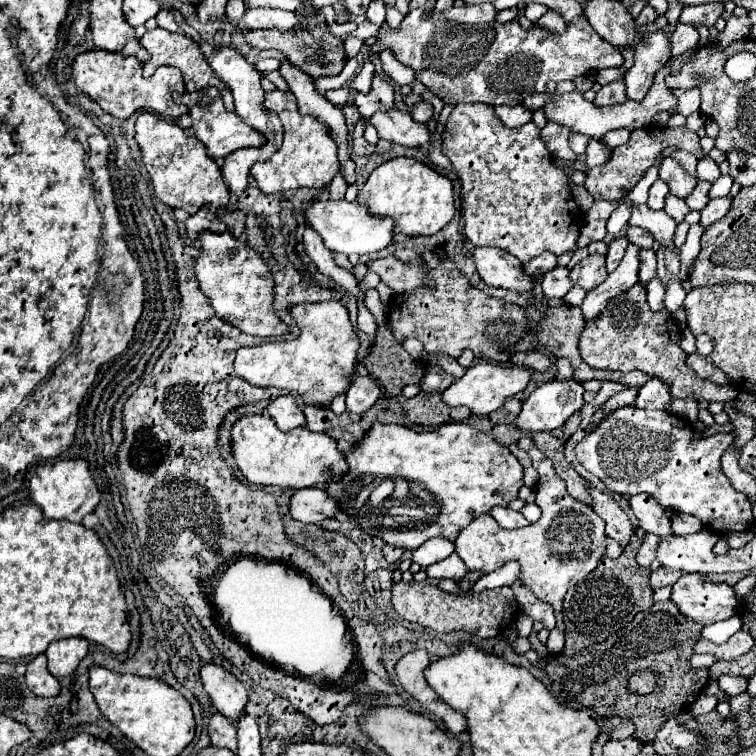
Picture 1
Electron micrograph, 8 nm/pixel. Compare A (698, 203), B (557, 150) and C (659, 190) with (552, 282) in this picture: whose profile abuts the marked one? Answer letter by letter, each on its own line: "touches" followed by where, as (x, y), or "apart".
A: apart
B: apart
C: apart

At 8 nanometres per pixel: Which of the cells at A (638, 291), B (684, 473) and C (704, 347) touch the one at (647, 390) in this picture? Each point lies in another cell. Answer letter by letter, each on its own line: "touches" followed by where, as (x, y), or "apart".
A: touches (664, 381)
B: touches (648, 409)
C: apart

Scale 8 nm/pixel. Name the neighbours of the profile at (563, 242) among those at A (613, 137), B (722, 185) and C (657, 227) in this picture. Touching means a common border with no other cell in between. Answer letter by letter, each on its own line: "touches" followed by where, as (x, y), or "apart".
A: apart
B: apart
C: apart

